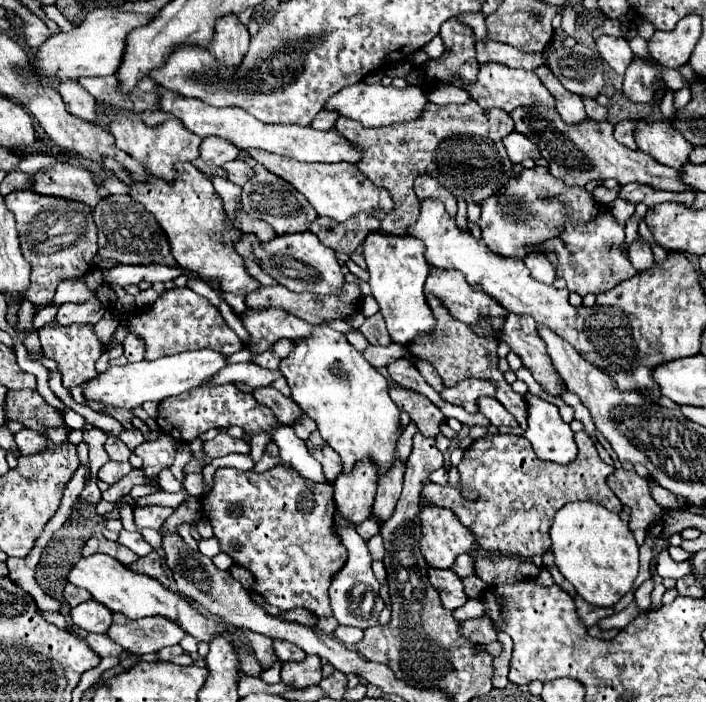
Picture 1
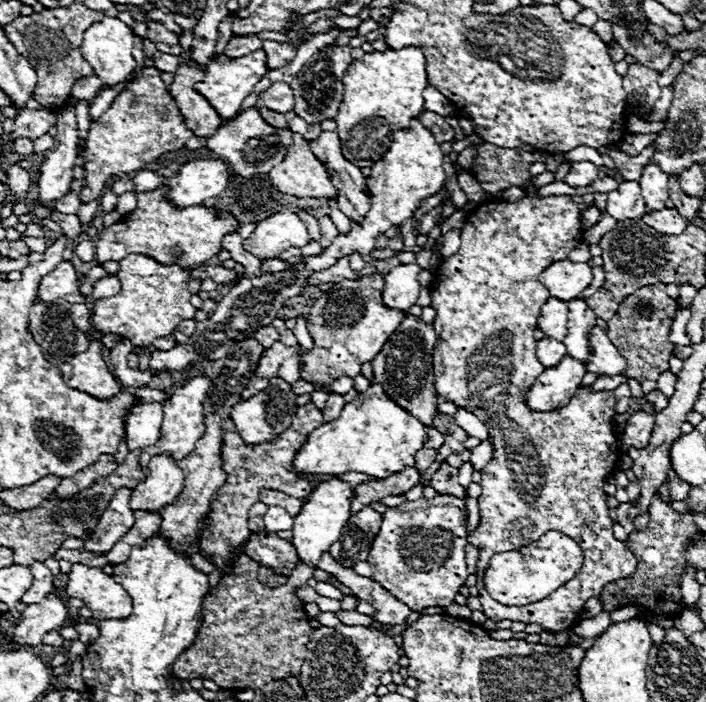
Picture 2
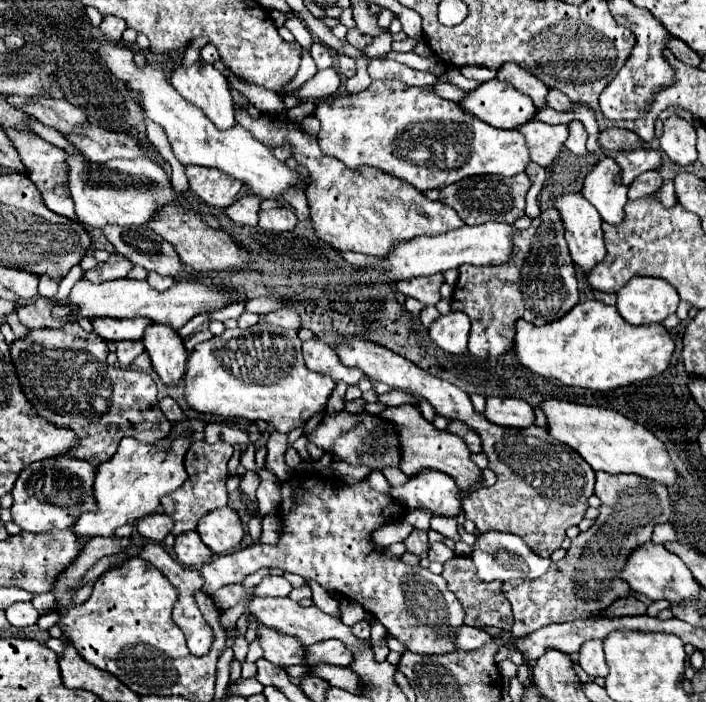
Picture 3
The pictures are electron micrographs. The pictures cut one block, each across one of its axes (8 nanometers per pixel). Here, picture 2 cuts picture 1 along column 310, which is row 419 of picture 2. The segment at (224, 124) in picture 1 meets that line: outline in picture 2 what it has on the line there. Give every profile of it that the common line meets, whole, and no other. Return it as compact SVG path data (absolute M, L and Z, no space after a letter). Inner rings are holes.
M158 402L152 404L136 404L126 418L126 444L130 450L142 450L152 446L160 438L162 428L162 406Z

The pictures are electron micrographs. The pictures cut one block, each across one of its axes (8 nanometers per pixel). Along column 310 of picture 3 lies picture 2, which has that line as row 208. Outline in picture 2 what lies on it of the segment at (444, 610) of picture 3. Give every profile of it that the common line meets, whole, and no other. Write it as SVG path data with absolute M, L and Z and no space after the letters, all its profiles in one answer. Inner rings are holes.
M526 186L524 194L526 196L516 202L484 202L476 206L460 230L460 250L454 256L442 260L434 272L430 294L432 308L436 310L436 320L432 326L438 334L436 348L442 354L444 366L444 376L440 376L434 386L440 398L456 402L460 408L470 410L480 420L484 420L490 432L490 442L494 446L494 458L480 470L480 524L468 536L468 542L480 550L476 562L476 588L480 592L484 614L494 622L512 620L524 624L540 624L544 632L558 634L574 626L586 600L600 596L604 584L630 576L636 570L638 560L624 542L614 538L614 522L608 514L606 494L602 490L606 478L614 472L622 454L622 450L618 450L618 438L612 434L612 416L616 414L614 394L580 388L566 408L550 412L532 412L524 404L526 392L544 372L544 366L536 358L534 330L538 328L536 322L542 306L550 298L550 292L544 288L544 284L540 284L540 272L544 272L548 264L568 258L568 254L584 238L580 224L582 210L572 200L572 196L538 196L538 186ZM548 530L564 532L580 544L584 552L584 564L580 572L568 580L568 584L560 586L558 592L552 592L552 596L546 596L536 604L512 608L492 600L482 584L488 560L498 552L528 546Z

